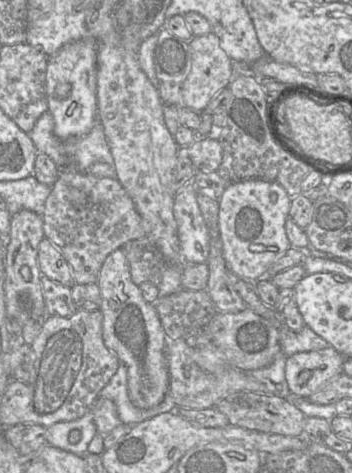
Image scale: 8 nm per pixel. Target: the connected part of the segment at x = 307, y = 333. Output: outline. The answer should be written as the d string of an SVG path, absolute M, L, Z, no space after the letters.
M306 325L299 332L294 332L287 326L280 327L279 331L281 351L287 357L297 352L320 350L330 346L325 339Z

